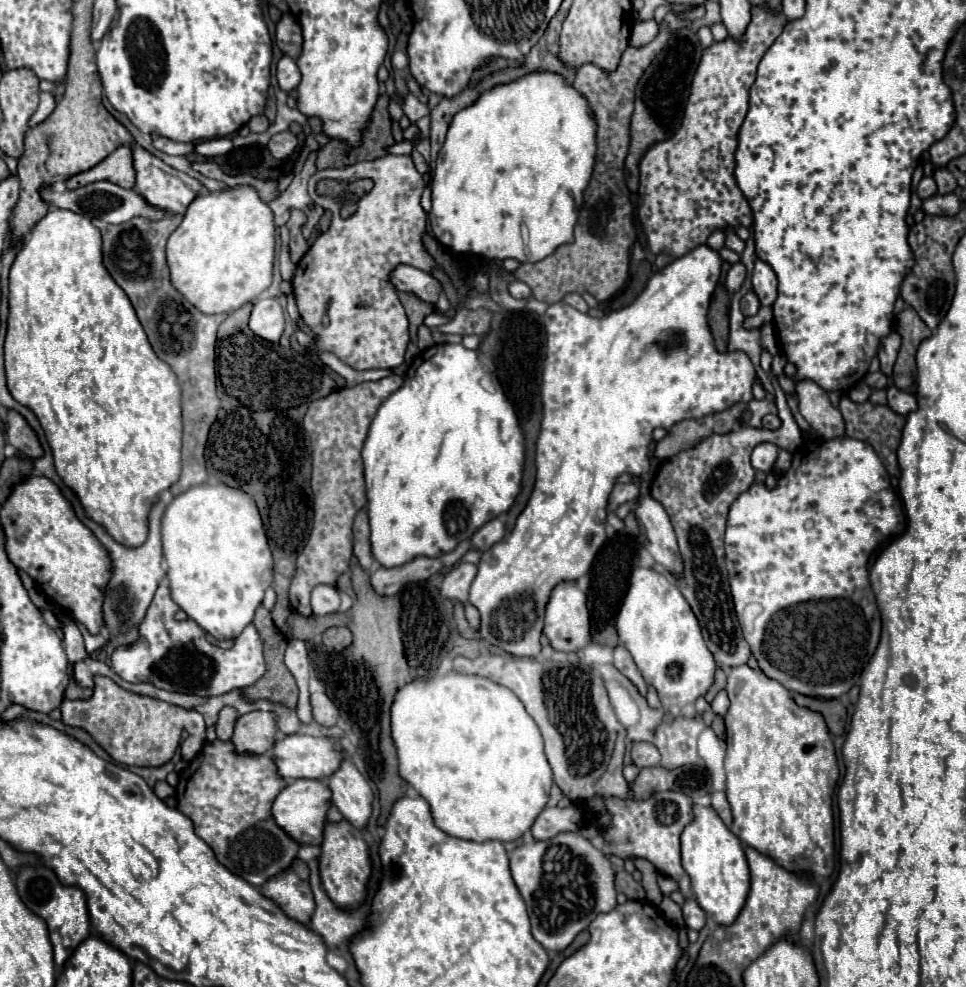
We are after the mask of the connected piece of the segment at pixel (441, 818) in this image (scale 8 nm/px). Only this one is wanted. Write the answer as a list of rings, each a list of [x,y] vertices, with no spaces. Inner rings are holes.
[[[448,672],[444,676],[430,676],[430,678],[414,678],[412,682],[398,688],[398,692],[394,696],[390,718],[392,718],[392,740],[394,740],[394,746],[398,752],[400,776],[430,804],[436,826],[440,830],[444,830],[446,834],[450,834],[454,838],[462,838],[462,840],[474,840],[474,842],[486,842],[486,840],[512,842],[512,840],[518,840],[526,830],[530,830],[532,822],[536,820],[536,814],[540,814],[540,810],[544,810],[544,806],[548,802],[550,786],[552,786],[552,770],[550,770],[550,764],[544,754],[542,734],[540,734],[540,728],[536,726],[536,722],[524,710],[524,704],[506,686],[500,686],[484,676],[460,674],[460,672]]]

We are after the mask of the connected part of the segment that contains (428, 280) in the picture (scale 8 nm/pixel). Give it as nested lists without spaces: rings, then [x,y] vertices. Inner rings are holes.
[[[398,266],[392,272],[392,284],[400,290],[400,292],[408,292],[414,294],[416,298],[436,304],[440,292],[442,292],[442,284],[432,276],[426,274],[414,266]]]

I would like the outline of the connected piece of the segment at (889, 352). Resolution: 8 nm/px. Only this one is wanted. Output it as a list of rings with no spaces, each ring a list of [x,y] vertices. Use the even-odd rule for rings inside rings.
[[[892,332],[892,334],[890,334],[888,338],[884,338],[884,342],[880,344],[880,354],[878,354],[880,370],[882,370],[886,376],[892,376],[892,366],[894,366],[894,362],[896,362],[898,350],[900,350],[900,334]]]

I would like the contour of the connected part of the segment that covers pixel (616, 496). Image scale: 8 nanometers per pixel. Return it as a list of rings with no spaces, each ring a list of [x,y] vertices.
[[[630,482],[630,484],[616,484],[610,498],[608,498],[608,512],[616,512],[618,506],[622,506],[624,502],[630,502],[638,496],[638,482]]]

